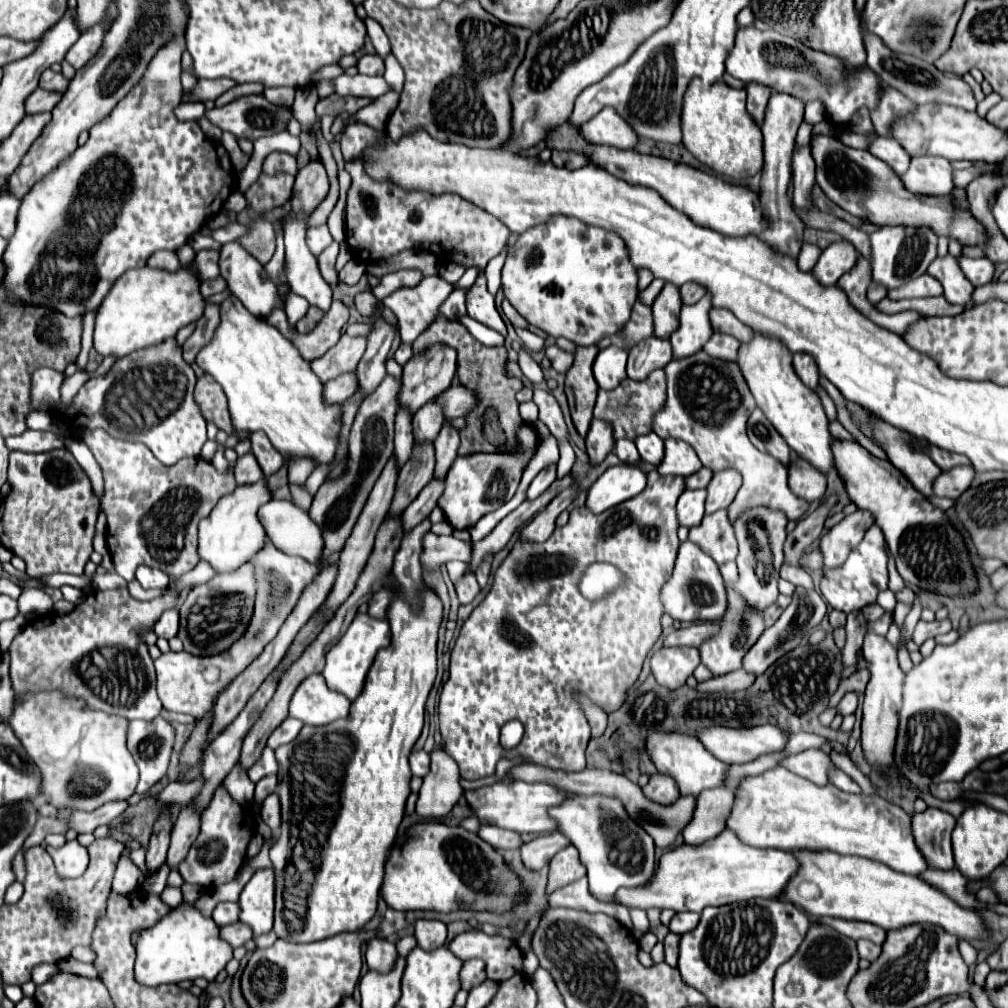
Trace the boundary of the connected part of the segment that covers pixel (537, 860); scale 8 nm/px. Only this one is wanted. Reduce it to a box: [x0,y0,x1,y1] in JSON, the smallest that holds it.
[522,832,570,870]

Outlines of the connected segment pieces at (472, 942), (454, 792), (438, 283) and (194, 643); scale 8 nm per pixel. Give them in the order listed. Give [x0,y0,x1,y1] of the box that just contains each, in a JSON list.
[[448,930,524,982],[416,750,464,820],[382,276,454,344],[178,562,256,656]]

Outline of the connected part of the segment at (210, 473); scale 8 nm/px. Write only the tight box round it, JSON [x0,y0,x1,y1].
[82,432,236,580]

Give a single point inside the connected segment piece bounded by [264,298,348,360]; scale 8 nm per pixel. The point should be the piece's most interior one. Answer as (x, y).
(313, 345)

